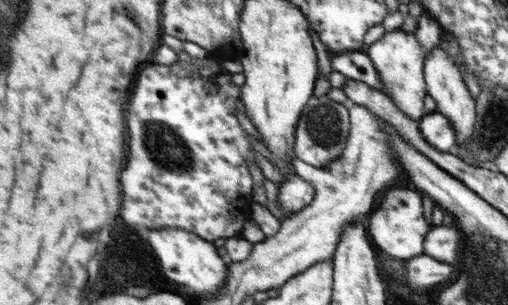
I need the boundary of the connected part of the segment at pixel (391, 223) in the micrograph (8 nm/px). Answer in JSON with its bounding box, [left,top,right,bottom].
[368,188,432,260]

